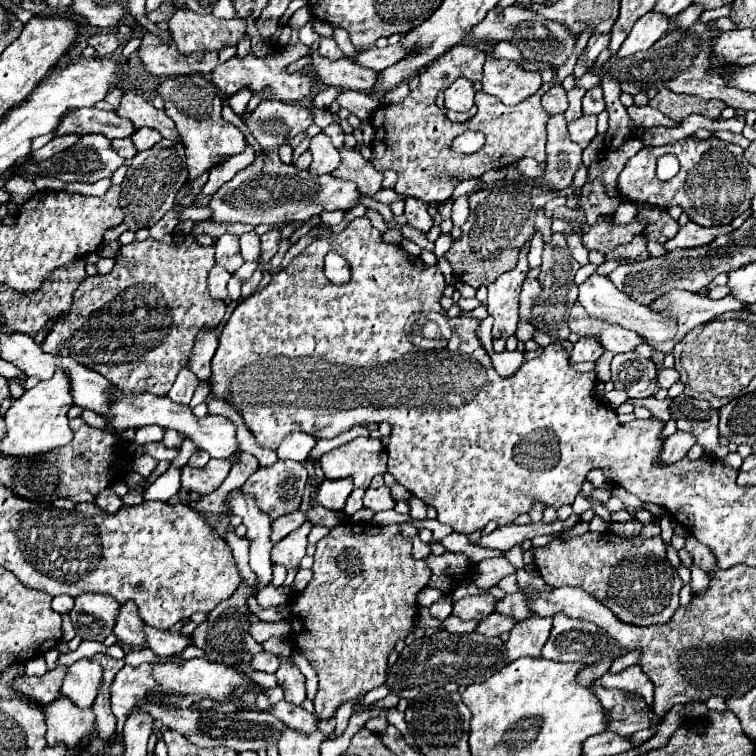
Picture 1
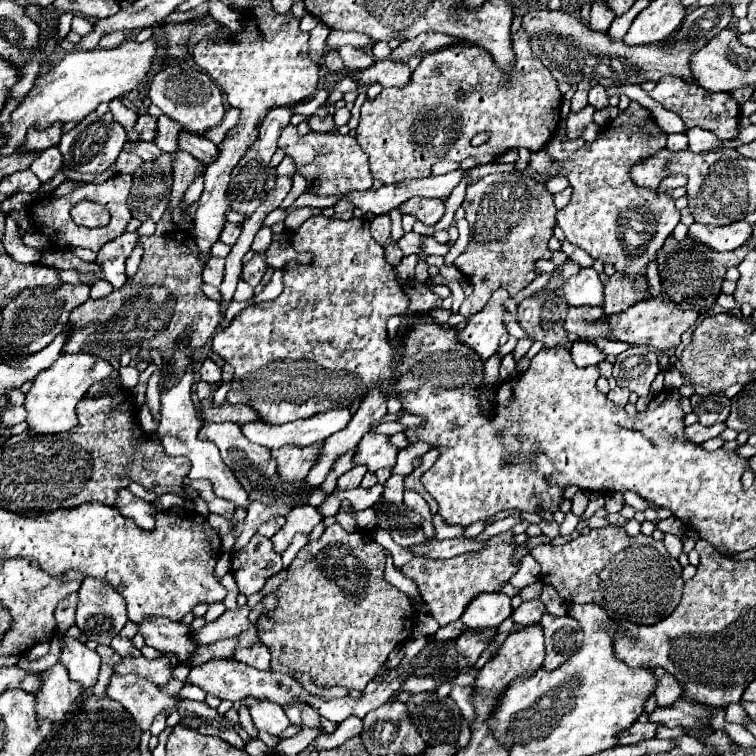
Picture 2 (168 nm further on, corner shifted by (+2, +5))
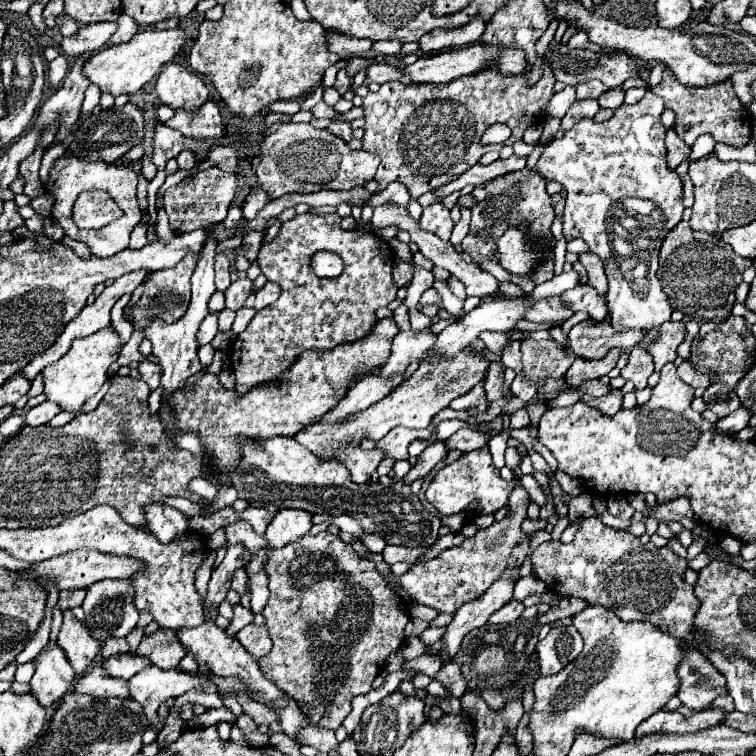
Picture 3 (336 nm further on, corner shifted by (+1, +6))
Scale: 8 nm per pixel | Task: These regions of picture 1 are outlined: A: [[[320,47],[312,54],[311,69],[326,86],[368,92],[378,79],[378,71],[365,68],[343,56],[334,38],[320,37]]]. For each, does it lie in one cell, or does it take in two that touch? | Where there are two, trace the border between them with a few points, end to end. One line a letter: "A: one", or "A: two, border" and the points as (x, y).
A: two, border (318, 51), (331, 60), (336, 60), (343, 56)

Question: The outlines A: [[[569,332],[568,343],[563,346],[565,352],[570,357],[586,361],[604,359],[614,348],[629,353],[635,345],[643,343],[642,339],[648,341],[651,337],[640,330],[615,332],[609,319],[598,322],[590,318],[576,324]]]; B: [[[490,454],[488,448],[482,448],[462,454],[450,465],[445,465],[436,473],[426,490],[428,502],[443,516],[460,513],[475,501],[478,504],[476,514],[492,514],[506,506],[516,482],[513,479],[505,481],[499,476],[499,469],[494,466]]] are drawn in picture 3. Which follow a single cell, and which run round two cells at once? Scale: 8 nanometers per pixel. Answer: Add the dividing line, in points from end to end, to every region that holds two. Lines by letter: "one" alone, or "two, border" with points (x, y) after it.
A: one
B: one

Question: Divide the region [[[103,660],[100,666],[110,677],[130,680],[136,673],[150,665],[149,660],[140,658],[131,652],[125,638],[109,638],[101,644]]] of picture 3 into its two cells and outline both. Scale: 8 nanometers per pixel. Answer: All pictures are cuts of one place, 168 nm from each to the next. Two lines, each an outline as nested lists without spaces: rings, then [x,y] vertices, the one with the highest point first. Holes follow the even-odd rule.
[[[109,638],[104,644],[101,644],[101,656],[103,659],[110,658],[116,653],[131,652],[130,644],[125,638]]]
[[[133,652],[116,653],[110,658],[103,659],[100,663],[100,666],[106,670],[110,677],[125,680],[130,680],[148,665],[150,665],[148,659],[140,658],[134,655]]]

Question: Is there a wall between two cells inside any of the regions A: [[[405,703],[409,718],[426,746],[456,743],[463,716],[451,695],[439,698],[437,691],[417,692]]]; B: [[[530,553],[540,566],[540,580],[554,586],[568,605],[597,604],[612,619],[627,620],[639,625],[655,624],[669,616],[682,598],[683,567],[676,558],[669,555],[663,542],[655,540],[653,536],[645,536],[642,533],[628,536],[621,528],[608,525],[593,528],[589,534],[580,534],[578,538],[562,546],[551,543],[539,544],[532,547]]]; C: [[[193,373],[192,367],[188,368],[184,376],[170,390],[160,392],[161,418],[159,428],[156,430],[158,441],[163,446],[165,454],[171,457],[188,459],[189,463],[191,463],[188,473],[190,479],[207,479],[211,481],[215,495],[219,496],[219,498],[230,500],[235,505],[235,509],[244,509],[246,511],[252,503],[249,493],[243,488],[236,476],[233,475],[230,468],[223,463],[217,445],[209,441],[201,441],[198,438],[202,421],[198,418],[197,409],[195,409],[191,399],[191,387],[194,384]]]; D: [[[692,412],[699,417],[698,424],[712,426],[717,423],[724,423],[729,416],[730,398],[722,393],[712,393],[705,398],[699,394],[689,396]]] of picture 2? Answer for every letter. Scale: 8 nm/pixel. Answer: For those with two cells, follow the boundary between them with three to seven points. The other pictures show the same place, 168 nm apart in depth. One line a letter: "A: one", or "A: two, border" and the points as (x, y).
A: one
B: one
C: one
D: one

